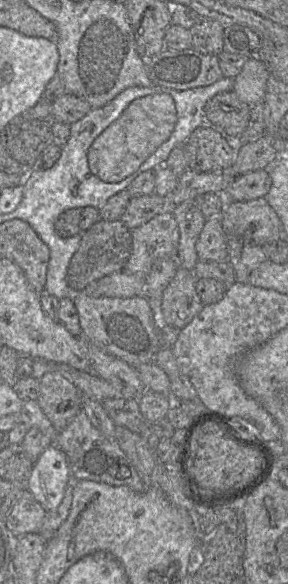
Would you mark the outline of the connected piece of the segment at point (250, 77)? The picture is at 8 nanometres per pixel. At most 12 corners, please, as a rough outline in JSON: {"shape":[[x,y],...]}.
{"shape":[[248,57],[233,91],[249,106],[261,103],[270,71]]}

